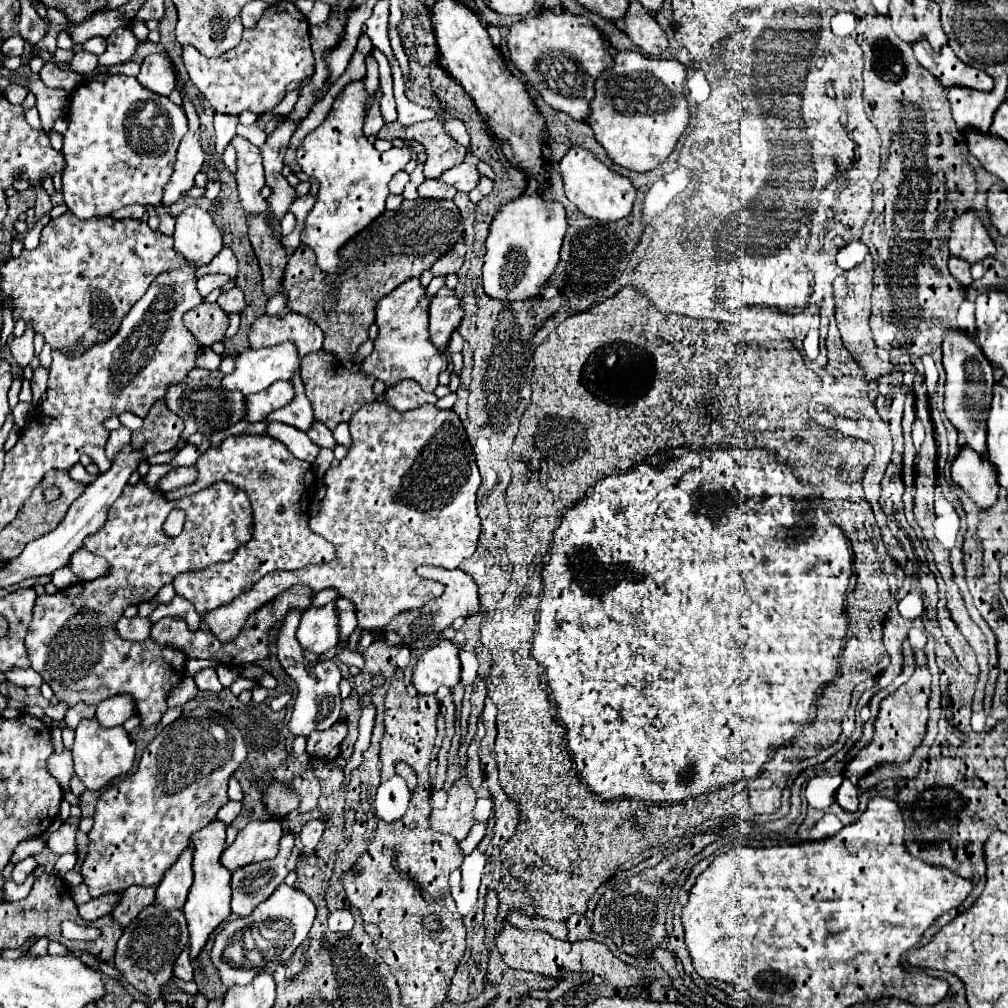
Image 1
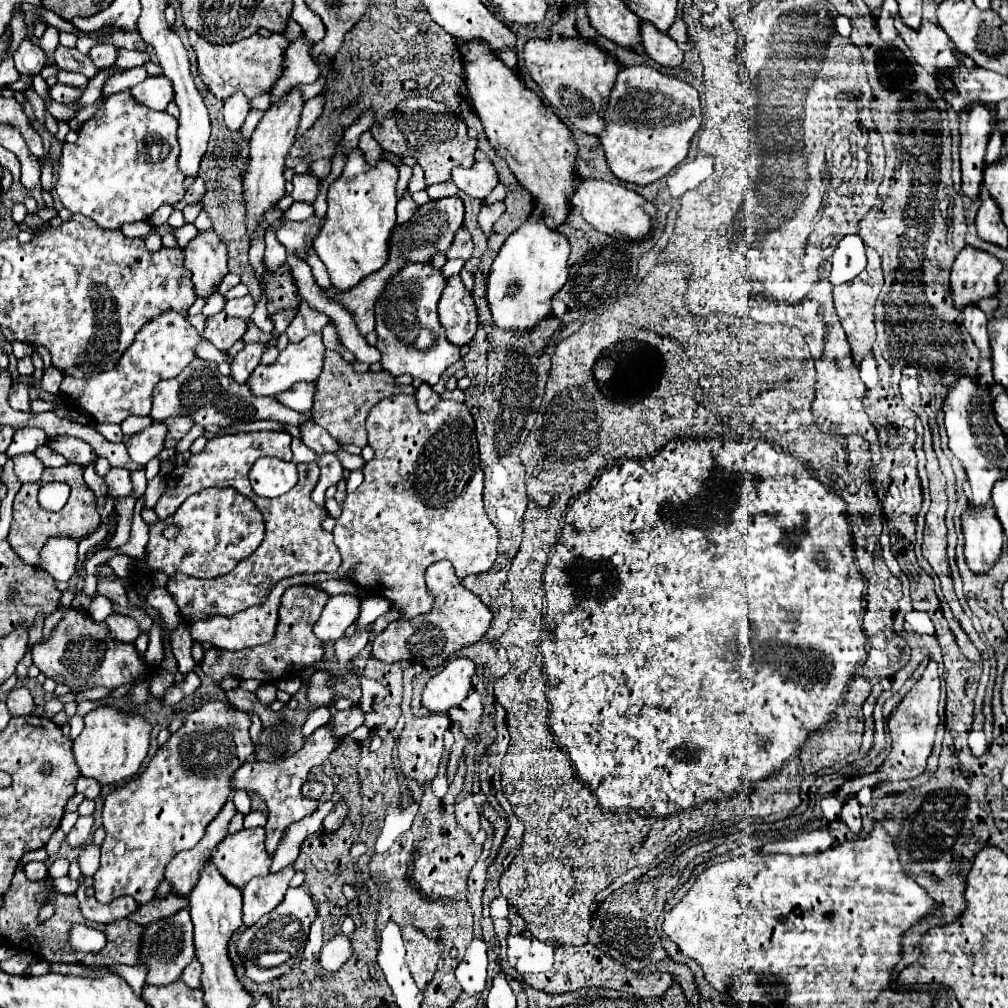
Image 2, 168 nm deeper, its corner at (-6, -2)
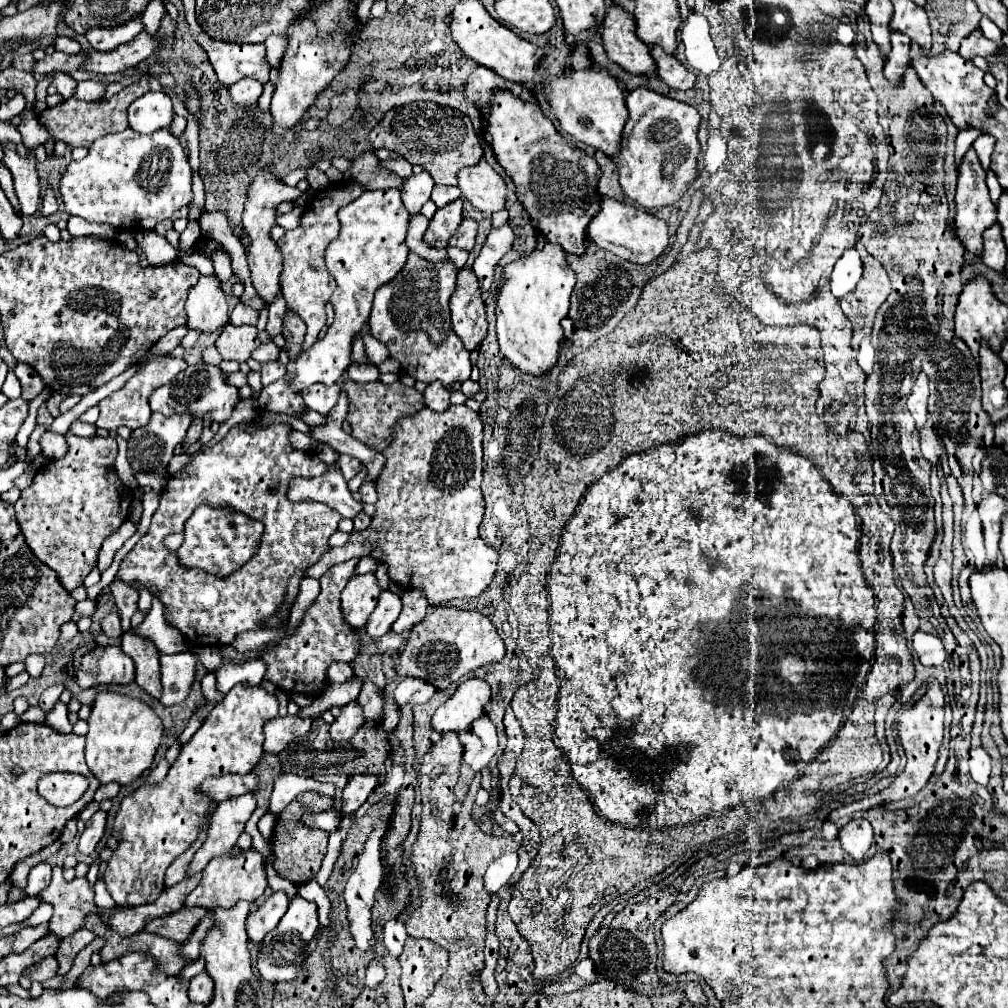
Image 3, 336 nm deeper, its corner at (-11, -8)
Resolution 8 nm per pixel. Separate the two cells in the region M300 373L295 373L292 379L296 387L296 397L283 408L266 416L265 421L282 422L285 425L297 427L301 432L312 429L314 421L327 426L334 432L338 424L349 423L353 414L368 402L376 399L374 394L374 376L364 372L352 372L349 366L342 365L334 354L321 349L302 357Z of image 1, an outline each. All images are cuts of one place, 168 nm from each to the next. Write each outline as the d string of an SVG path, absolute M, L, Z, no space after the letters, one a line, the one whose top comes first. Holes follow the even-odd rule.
M321 349L302 357L300 377L306 398L309 399L315 421L327 426L334 432L338 424L349 423L353 414L368 402L376 399L374 394L374 376L364 372L352 372L349 366L342 365L334 354Z
M295 373L292 383L296 387L296 397L288 406L277 409L272 414L267 415L265 421L267 423L282 422L285 425L297 427L298 430L306 433L313 427L315 421L314 413L309 399L306 398L300 373Z

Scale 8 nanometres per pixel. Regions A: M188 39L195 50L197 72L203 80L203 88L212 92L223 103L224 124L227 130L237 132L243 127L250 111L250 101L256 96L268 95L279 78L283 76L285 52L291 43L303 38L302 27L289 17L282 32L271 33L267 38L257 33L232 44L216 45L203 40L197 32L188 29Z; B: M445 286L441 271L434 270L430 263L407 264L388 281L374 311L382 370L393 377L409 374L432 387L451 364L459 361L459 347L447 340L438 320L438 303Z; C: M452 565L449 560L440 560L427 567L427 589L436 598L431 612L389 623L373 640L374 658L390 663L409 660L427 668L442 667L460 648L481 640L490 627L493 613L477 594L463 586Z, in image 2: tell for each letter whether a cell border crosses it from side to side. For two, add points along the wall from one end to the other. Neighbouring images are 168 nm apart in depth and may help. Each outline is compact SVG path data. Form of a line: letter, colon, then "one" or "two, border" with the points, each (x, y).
A: two, border (250, 100), (241, 91), (236, 91), (224, 101)
B: one
C: one

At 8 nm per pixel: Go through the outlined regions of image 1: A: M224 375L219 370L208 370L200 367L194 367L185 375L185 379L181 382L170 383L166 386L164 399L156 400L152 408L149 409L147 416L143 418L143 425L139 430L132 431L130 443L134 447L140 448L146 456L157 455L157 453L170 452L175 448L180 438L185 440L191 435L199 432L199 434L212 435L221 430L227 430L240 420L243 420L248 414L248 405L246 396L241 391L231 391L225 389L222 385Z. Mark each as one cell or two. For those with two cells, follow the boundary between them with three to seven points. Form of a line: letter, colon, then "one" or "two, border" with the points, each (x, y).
A: two, border (163, 399), (164, 403), (181, 418), (183, 422), (183, 436)

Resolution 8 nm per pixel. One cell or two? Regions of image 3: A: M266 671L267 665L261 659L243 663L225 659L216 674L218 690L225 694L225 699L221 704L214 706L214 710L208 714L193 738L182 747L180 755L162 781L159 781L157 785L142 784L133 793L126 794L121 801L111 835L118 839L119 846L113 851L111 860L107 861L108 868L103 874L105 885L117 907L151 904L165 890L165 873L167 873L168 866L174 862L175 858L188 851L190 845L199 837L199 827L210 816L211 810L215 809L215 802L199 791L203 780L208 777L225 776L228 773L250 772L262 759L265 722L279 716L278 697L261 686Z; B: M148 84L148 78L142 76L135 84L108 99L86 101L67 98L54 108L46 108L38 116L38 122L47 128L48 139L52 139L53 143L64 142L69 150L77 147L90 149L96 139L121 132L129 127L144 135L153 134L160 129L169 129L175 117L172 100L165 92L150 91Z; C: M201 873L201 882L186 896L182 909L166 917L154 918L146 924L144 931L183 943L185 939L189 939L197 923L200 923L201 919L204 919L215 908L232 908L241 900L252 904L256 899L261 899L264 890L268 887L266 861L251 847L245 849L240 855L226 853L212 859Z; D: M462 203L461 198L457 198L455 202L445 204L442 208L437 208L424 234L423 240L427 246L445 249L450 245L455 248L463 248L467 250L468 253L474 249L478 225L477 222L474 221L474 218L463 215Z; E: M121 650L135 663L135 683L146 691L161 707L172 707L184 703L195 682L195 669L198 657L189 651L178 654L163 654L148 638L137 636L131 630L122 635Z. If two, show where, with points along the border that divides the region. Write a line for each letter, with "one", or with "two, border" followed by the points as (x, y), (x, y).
A: two, border (260, 685), (244, 682), (236, 683), (226, 694)
B: two, border (149, 91), (137, 97), (126, 108), (126, 118), (129, 126)
C: two, border (183, 907), (200, 906), (209, 912)
D: two, border (464, 216), (449, 238), (449, 244)
E: two, border (159, 652), (158, 660), (162, 691), (158, 701)

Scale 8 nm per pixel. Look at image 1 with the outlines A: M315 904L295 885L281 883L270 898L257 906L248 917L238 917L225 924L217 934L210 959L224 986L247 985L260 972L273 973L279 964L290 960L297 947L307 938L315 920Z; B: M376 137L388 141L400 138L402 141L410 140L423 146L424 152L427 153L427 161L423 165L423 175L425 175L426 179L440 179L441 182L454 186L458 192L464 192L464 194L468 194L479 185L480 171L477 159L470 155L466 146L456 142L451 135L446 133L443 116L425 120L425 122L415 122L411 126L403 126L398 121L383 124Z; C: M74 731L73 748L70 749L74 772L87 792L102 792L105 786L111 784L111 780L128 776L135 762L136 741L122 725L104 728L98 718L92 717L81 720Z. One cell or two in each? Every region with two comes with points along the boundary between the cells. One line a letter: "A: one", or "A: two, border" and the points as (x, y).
A: one
B: two, border (469, 155), (460, 163), (447, 169), (440, 178)
C: one

